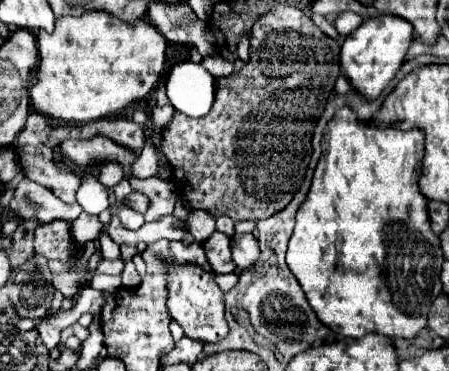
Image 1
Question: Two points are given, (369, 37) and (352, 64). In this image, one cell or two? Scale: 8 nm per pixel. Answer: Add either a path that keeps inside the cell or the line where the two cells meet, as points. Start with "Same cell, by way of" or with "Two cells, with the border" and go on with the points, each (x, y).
Same cell, by way of (345, 61)

